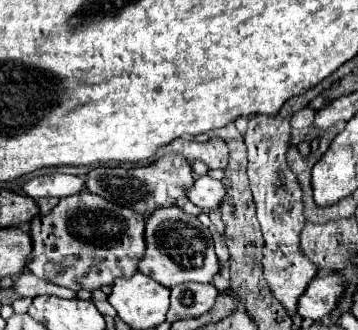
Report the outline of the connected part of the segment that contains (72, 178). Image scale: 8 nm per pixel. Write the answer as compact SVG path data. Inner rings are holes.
M48 173L48 175L36 175L32 179L28 179L22 185L22 191L32 197L32 199L40 199L40 197L68 197L74 193L80 193L84 187L82 177L76 175L64 175L64 173Z

